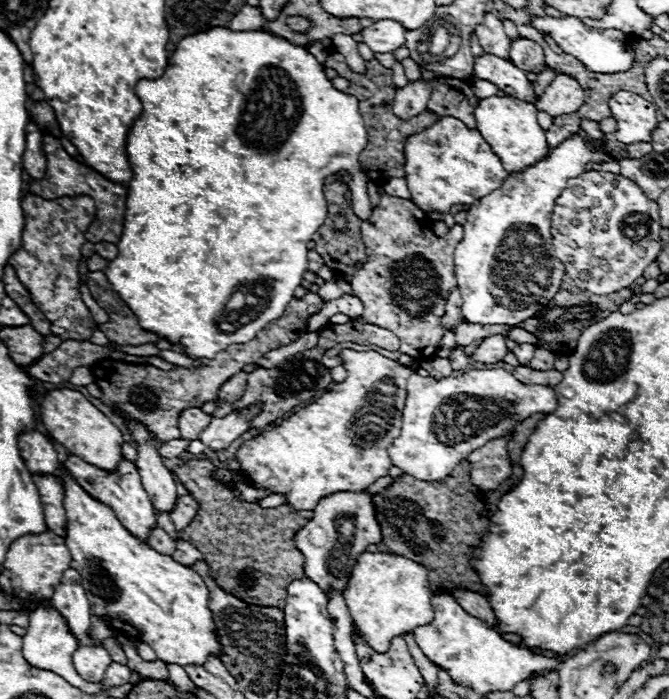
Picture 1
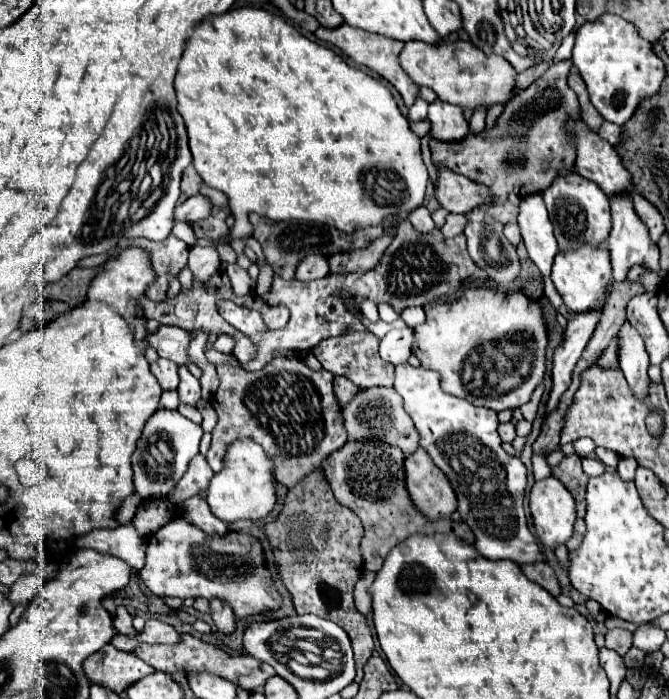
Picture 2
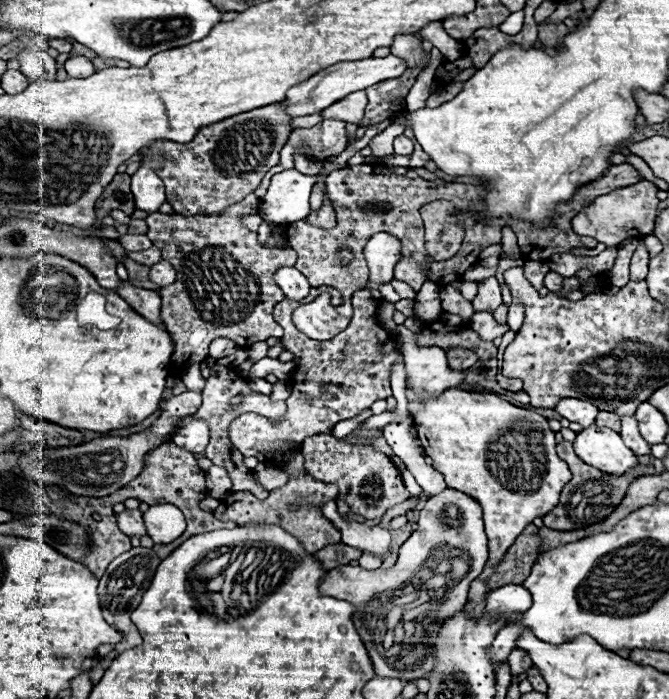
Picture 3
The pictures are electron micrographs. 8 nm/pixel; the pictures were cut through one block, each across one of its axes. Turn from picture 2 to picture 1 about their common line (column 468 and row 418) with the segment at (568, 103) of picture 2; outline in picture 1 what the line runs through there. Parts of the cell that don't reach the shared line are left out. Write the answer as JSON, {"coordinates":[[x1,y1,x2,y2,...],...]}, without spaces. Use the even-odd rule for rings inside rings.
{"coordinates":[[308,290,304,298,300,298,300,300,294,298,288,304,286,316,274,320,270,326,266,326,262,332,258,332,258,336,254,340,240,344,240,346,230,346,224,352,220,352,218,358,214,358,214,360,198,358,198,362,204,362,198,368,174,366,168,372,168,370,158,370,154,366,148,366,148,364,128,364,128,362,118,362,118,360,102,360,102,362,92,366,94,382,102,390,102,394,104,394,102,402,106,406,118,408,118,410,126,412,130,418,142,422,158,440,166,442,166,440,180,438,178,416,182,410,194,408,194,406,200,408,204,402,216,402,220,386,228,378,238,374,244,364,258,362,258,358,262,358,266,352,276,350,280,346,286,346,286,344,294,342,296,338,300,338,308,330,308,318,318,314,322,310,322,304,324,304,322,296]]}

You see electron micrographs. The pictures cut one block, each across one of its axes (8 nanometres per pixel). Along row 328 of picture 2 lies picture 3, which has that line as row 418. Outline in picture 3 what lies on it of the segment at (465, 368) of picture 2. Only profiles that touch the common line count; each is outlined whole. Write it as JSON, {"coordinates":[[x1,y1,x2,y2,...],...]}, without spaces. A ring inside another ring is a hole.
{"coordinates":[[452,386,440,396,422,398,422,404,418,408,420,410,414,410,414,422,418,434,426,440,424,450,434,460,432,466,444,474,446,484,450,488,476,498,484,508,484,524,490,540,488,542,490,556,484,566,484,572,470,584,468,602,464,606,464,610,470,612,470,616,478,616,478,612,482,610,482,600,486,600,486,592,490,590,486,586,486,580,490,578,490,572,494,572,494,564,502,560,502,556,514,544,516,536,520,536,522,530,534,518,546,516,546,512,556,508,560,492,570,482,572,472,568,470,568,464,560,460,558,454,554,452,556,442,554,442,554,432,548,426,548,420,532,410,524,410,502,400,495,393,475,392]]}

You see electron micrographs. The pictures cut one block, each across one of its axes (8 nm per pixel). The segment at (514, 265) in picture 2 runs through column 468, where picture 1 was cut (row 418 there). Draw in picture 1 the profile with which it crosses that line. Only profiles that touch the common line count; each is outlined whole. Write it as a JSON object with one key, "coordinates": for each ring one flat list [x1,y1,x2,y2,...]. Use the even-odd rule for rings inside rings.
{"coordinates":[[254,404,254,408,244,408,244,410,232,410,224,418,212,418,206,432,198,438,206,448,218,452,230,446,236,438,240,438,244,432,250,430,250,420,258,416,262,408]]}

